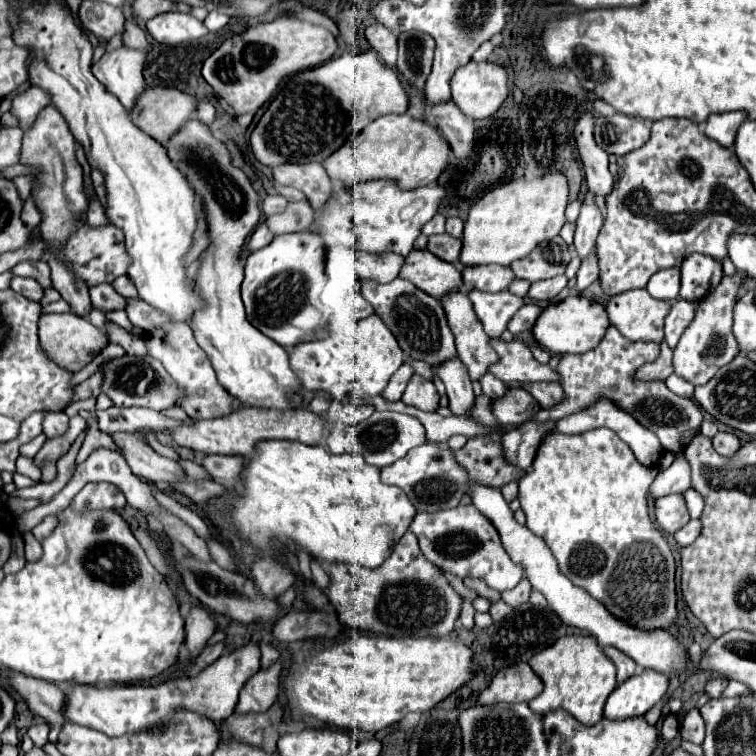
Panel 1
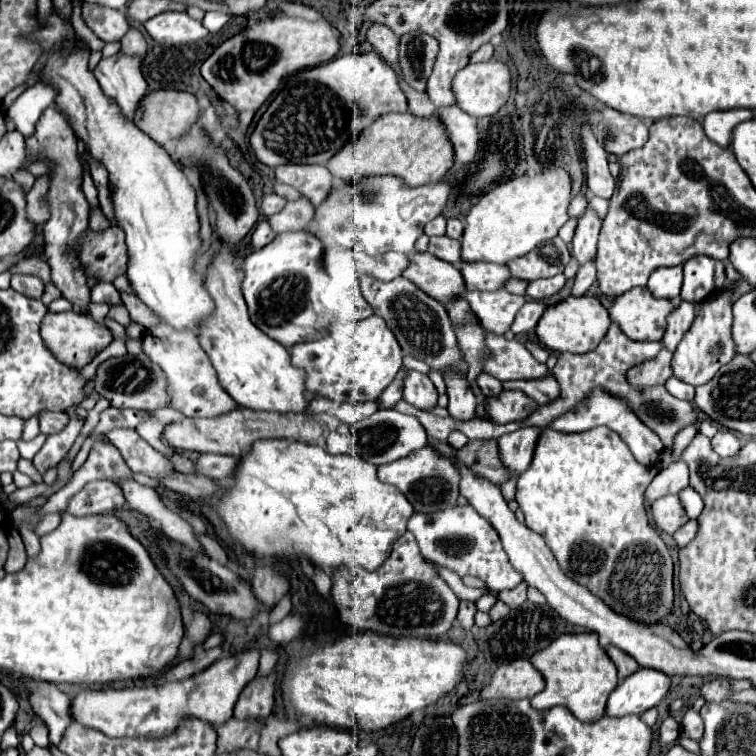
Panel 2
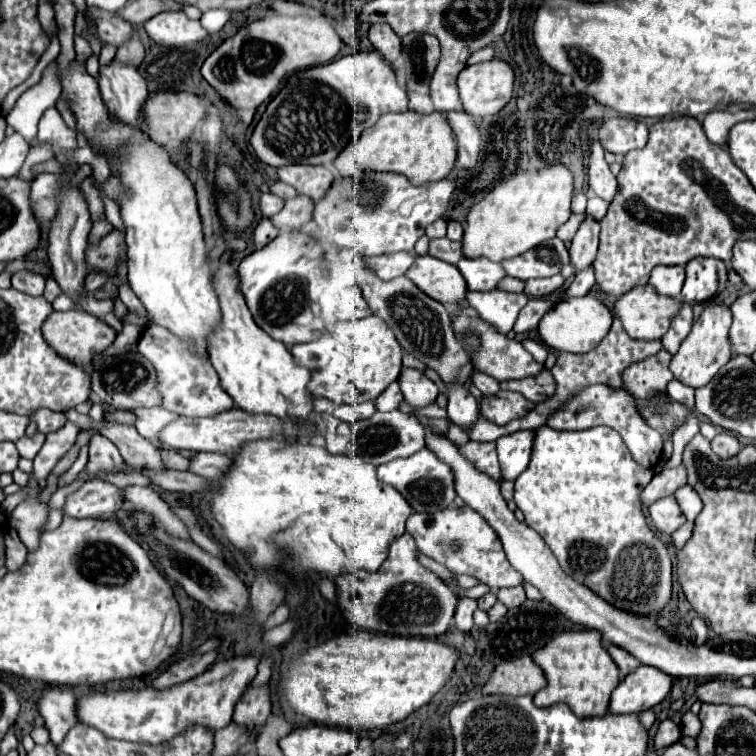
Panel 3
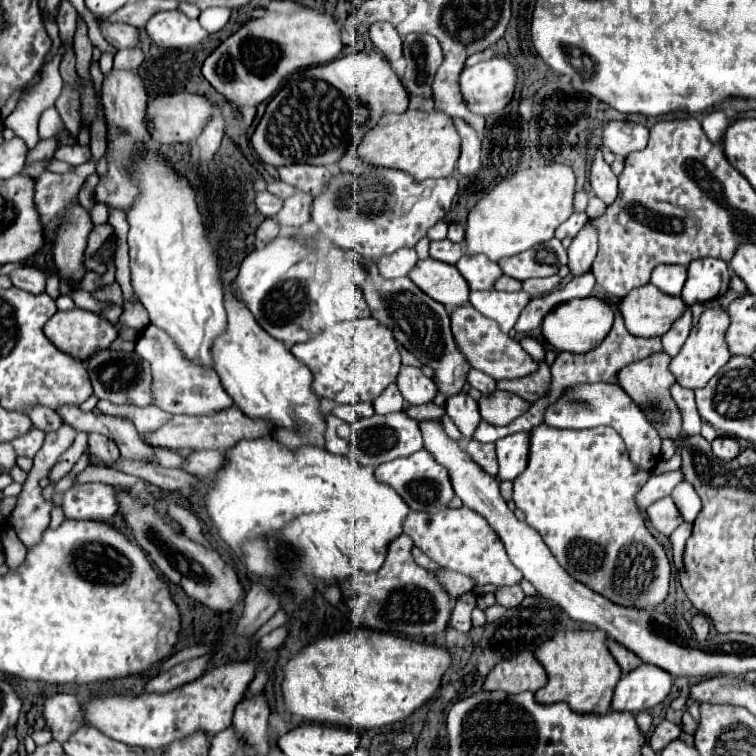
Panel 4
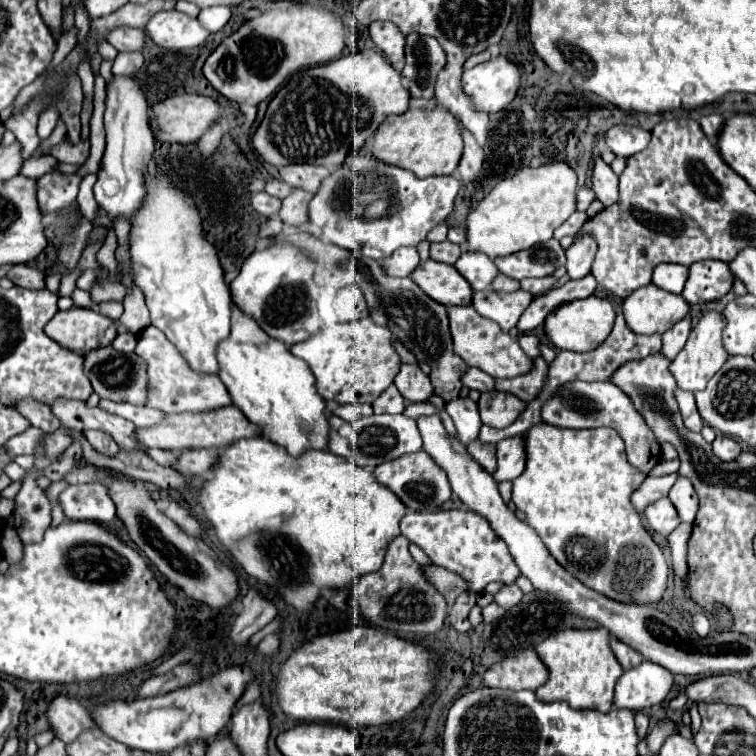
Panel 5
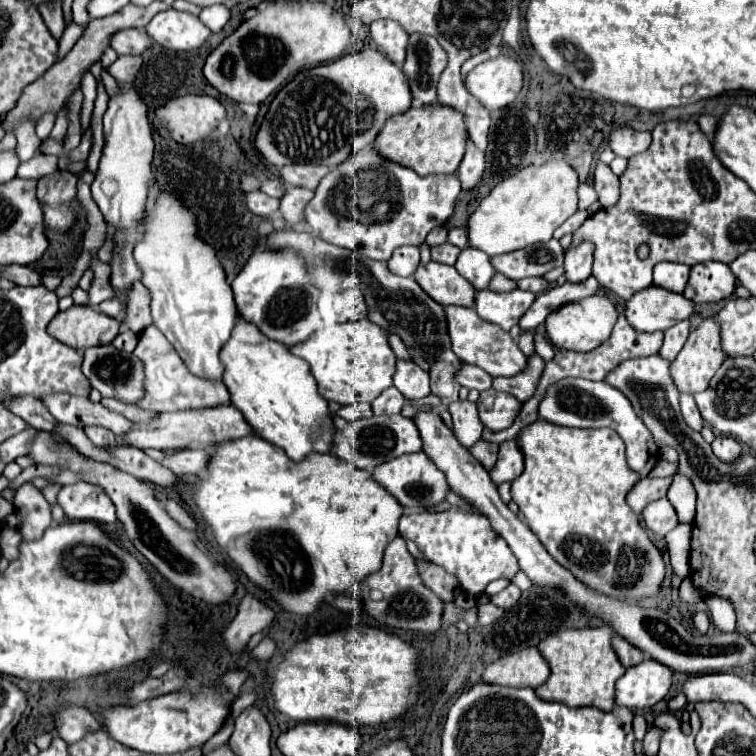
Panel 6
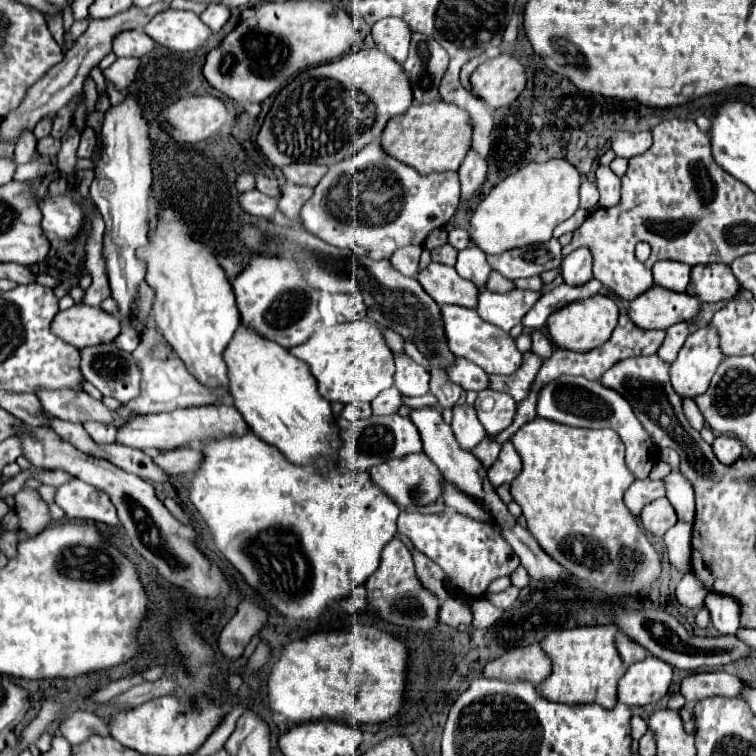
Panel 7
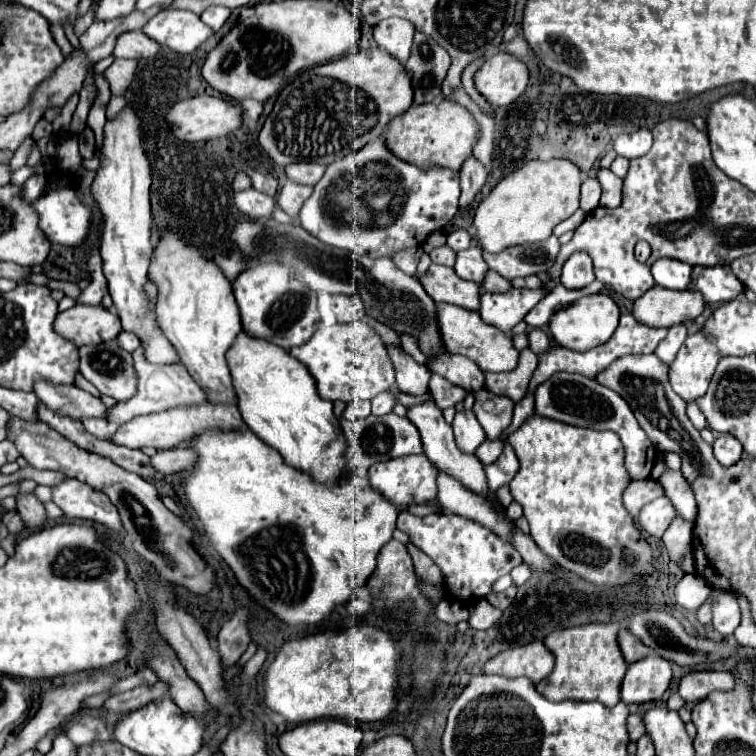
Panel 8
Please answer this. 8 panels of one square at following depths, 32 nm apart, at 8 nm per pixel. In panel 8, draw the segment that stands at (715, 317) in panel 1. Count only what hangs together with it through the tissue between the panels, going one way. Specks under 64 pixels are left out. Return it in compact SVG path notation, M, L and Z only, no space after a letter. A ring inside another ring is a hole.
M696 332L688 336L670 366L672 390L686 404L696 402L696 398L706 394L718 360L720 354L716 354L716 346L712 346L704 334Z

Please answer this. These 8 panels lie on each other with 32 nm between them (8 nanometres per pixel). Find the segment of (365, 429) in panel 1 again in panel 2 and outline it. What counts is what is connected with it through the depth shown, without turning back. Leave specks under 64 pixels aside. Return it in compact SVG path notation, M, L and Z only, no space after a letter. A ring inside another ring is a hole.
M378 410L370 418L358 422L354 426L348 426L346 434L340 432L340 424L336 418L328 418L326 426L328 426L326 444L328 444L330 454L356 454L374 466L394 462L394 460L404 458L410 452L426 446L426 430L418 422L418 418L400 414L398 410Z

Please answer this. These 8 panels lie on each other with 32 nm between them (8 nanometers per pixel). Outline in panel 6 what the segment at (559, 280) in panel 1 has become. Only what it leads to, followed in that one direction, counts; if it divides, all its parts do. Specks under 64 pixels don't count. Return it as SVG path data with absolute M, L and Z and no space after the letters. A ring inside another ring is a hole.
M522 278L522 280L518 280L518 288L540 294L548 288L548 282L544 278Z

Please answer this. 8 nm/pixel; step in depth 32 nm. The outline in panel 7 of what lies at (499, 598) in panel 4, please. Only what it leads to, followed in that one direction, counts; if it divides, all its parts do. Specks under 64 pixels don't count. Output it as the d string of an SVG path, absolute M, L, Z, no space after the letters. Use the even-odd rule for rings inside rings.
M510 586L500 594L486 594L486 600L492 602L494 606L498 606L498 608L508 608L516 598L518 598L518 588L516 586Z

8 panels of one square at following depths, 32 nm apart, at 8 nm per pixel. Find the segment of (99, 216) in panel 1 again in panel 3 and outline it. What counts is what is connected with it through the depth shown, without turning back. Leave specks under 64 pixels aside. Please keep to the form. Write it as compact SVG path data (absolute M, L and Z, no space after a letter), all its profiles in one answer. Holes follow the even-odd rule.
M107 220L93 221L92 230L88 237L89 246L97 246L101 238L111 232L113 226Z

